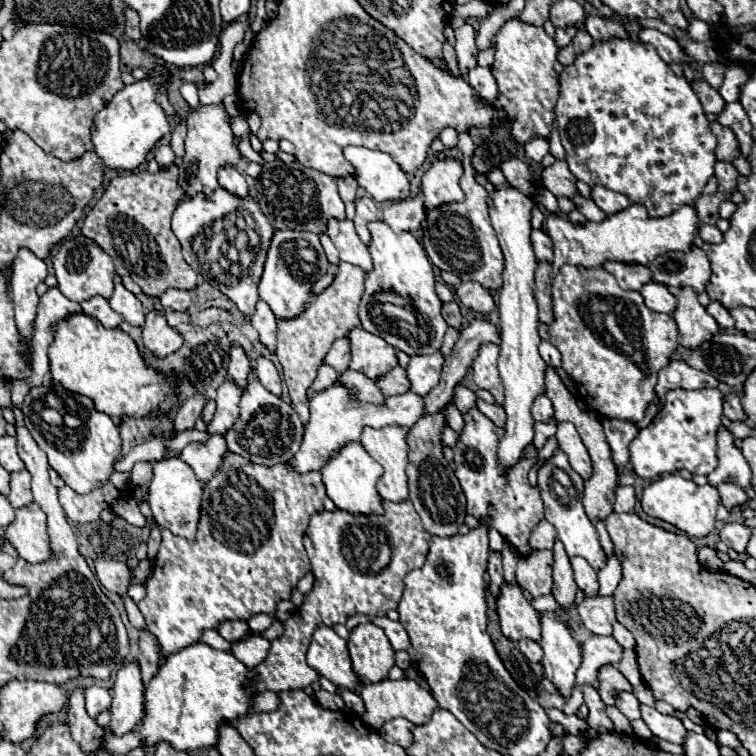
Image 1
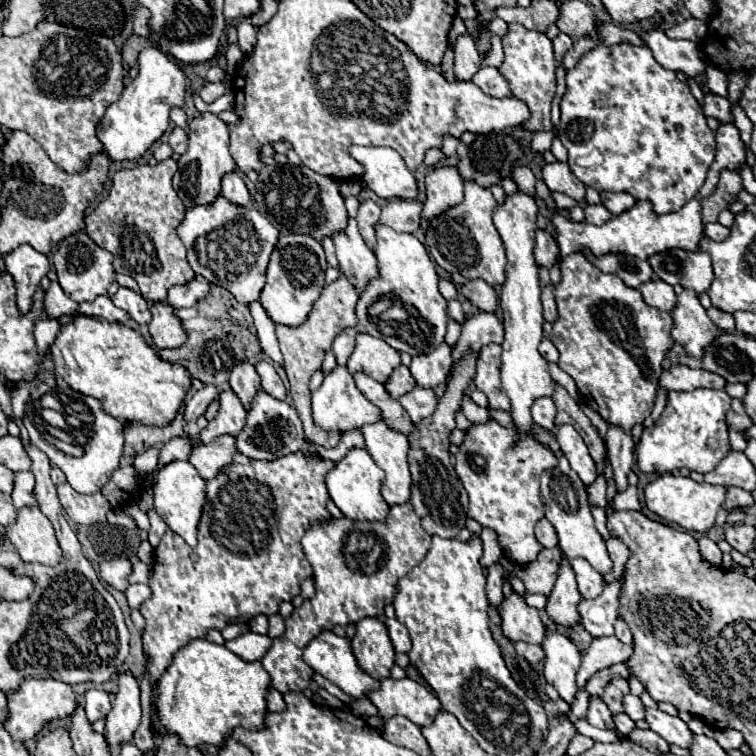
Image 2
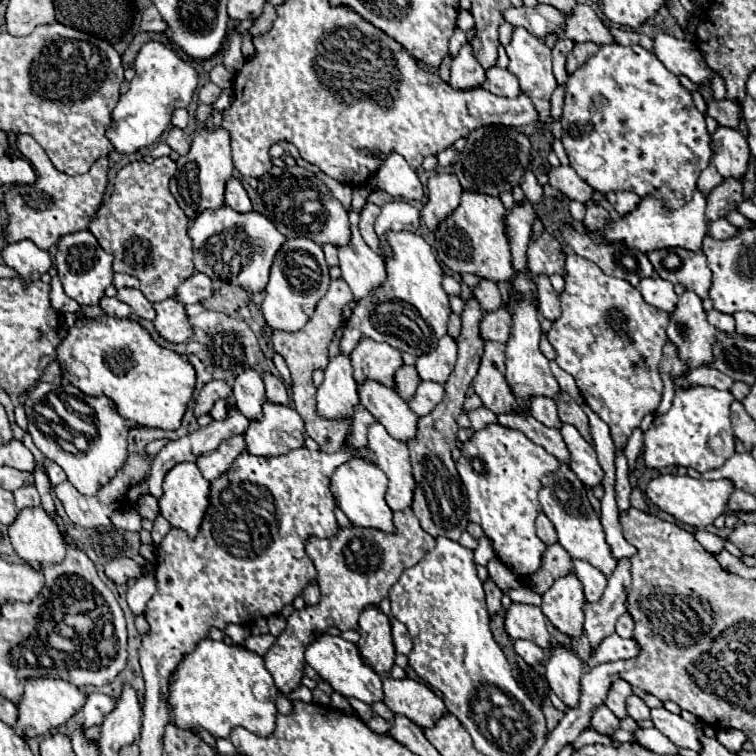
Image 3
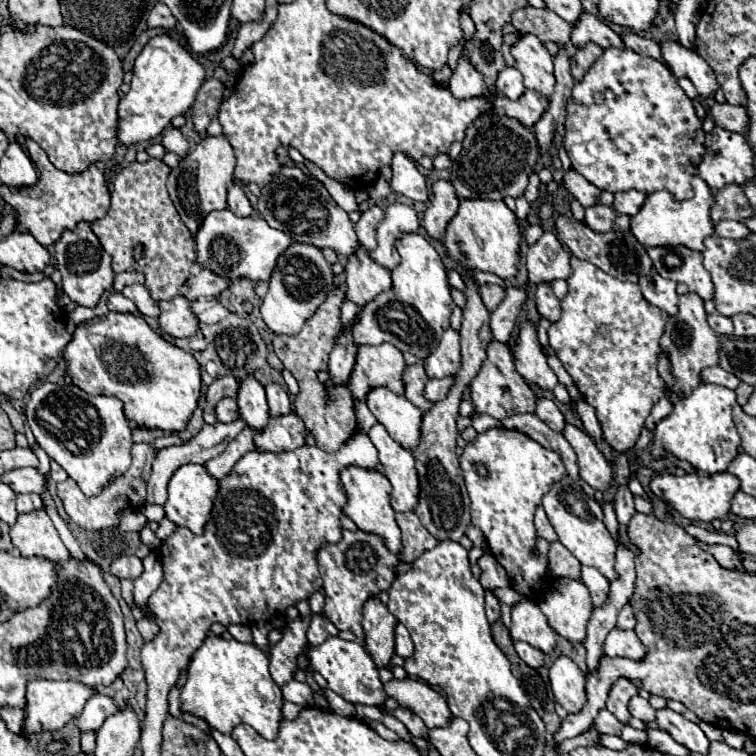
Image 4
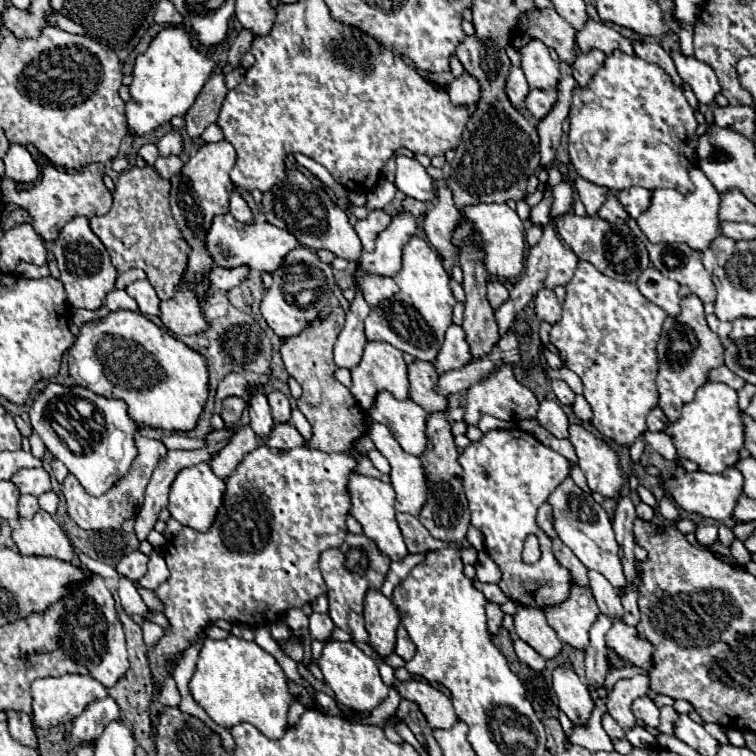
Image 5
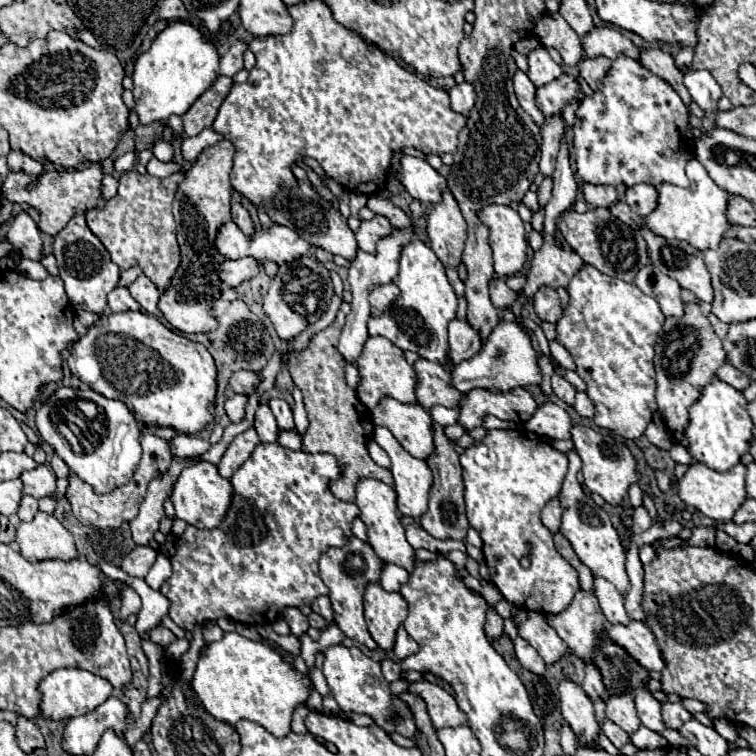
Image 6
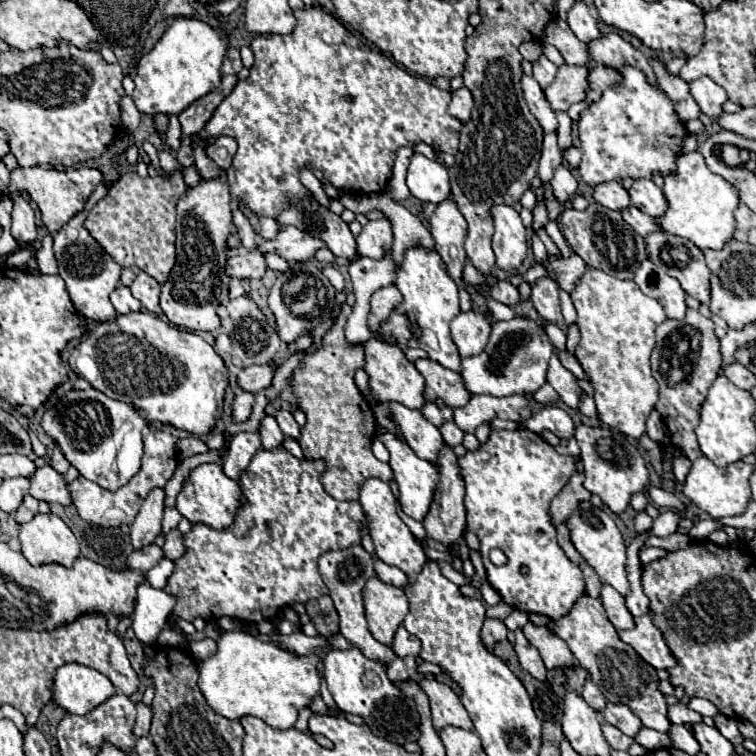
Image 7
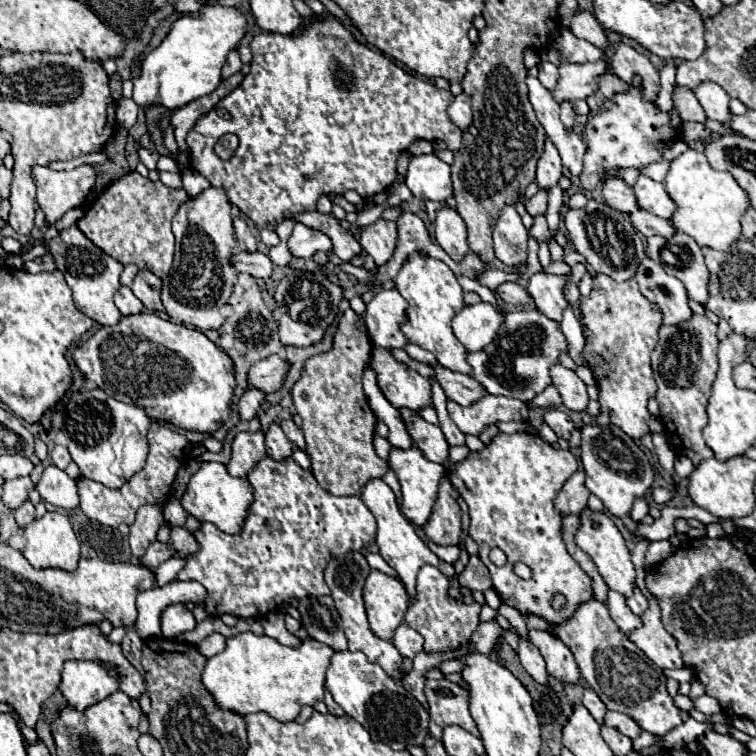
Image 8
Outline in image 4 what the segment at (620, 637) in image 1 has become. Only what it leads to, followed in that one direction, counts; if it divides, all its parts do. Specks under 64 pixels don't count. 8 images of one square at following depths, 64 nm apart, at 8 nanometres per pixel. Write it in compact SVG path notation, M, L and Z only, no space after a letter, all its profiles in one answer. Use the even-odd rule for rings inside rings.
M626 602L626 606L620 610L618 614L618 628L626 628L632 630L636 626L636 616L634 616L634 608L630 602Z

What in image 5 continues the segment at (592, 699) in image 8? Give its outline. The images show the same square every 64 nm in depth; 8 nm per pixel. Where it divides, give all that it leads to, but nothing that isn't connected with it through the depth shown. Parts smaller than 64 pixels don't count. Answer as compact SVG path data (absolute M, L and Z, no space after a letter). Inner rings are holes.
M598 616L596 624L590 628L590 646L586 650L586 686L602 686L604 678L610 670L606 656L608 656L608 646L604 642L606 632L616 620L610 620L610 616Z

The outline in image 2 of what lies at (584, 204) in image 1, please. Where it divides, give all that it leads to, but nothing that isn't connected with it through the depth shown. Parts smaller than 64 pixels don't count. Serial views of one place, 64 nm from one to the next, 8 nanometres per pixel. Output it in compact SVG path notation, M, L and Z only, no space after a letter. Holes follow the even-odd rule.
M588 204L584 206L584 214L586 214L586 222L588 224L596 224L596 226L602 226L612 214L604 208L604 206L594 206L594 204Z

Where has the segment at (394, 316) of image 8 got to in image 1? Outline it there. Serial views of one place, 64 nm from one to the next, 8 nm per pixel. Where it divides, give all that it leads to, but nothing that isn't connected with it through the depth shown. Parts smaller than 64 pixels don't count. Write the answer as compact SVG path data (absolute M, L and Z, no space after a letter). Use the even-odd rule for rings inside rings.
M330 220L326 234L334 242L340 260L360 266L364 272L372 270L372 258L368 246L358 238L352 220Z

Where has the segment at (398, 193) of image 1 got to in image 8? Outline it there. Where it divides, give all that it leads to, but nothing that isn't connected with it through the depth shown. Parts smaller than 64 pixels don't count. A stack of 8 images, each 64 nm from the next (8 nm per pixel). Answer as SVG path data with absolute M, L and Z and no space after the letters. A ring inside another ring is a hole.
M412 156L408 164L406 186L420 200L446 202L452 196L450 166L438 156Z

